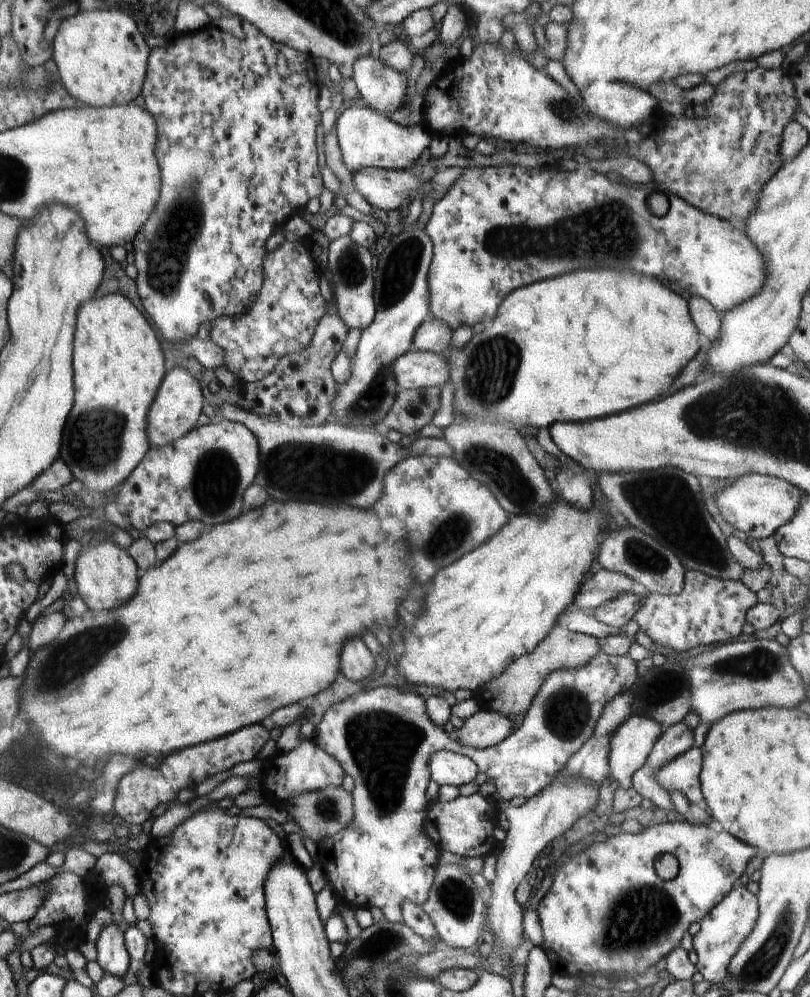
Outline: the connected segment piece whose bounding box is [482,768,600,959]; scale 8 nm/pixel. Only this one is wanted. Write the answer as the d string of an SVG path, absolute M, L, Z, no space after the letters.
M562 768L556 778L538 794L534 794L520 807L514 807L510 802L497 799L499 810L508 820L508 831L503 840L504 848L497 858L495 876L490 883L490 900L487 903L488 928L492 933L494 948L485 944L482 948L487 957L494 950L500 958L513 956L514 951L522 944L522 919L524 912L515 897L515 890L520 882L526 879L536 856L546 852L546 844L550 844L554 838L564 834L572 828L576 820L580 820L584 814L596 810L600 800L600 786L578 782L576 778L566 778L562 774Z

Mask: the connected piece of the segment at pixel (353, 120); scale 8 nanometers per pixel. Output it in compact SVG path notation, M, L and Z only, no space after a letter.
M345 106L341 109L335 131L344 166L351 173L370 167L408 171L414 164L418 165L420 155L429 147L432 135L425 117L412 127L402 126L370 108L356 108L356 106L352 108Z

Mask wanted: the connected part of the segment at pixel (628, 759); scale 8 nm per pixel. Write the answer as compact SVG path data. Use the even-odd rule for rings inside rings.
M632 715L616 728L610 740L609 774L624 790L631 787L632 774L647 764L662 733L662 726L648 716Z

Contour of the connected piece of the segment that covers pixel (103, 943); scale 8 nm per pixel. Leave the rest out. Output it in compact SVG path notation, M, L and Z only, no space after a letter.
M113 920L102 927L96 949L97 963L104 969L105 974L112 974L116 978L126 975L131 958L125 945L124 932Z

